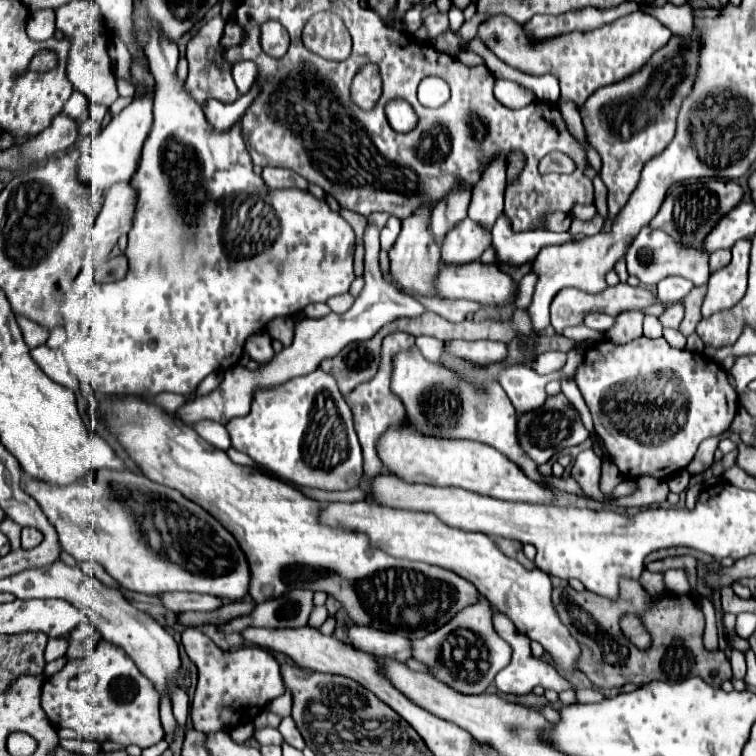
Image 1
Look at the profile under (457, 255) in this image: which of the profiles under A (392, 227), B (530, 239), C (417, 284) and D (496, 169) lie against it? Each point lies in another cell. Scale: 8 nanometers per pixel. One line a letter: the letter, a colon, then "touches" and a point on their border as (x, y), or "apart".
A: apart
B: touches (492, 238)
C: touches (440, 251)
D: touches (479, 223)

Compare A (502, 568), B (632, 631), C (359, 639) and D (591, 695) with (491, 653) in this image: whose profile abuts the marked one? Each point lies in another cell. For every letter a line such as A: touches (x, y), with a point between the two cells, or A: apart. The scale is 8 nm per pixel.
A: touches (489, 601)
B: apart
C: touches (411, 649)
D: apart

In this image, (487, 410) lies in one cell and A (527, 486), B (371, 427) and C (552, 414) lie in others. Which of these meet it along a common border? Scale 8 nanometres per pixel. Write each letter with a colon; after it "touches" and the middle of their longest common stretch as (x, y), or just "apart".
A: touches (477, 441)
B: touches (391, 385)
C: touches (521, 445)

